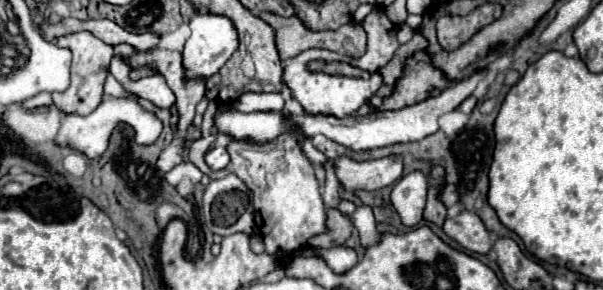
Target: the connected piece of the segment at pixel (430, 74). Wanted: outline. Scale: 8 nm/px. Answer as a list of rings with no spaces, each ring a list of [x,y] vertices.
[[[416,52],[406,60],[404,76],[398,80],[392,96],[388,96],[380,110],[398,110],[410,104],[418,104],[430,96],[440,94],[452,84],[452,80],[432,64],[426,52]]]

